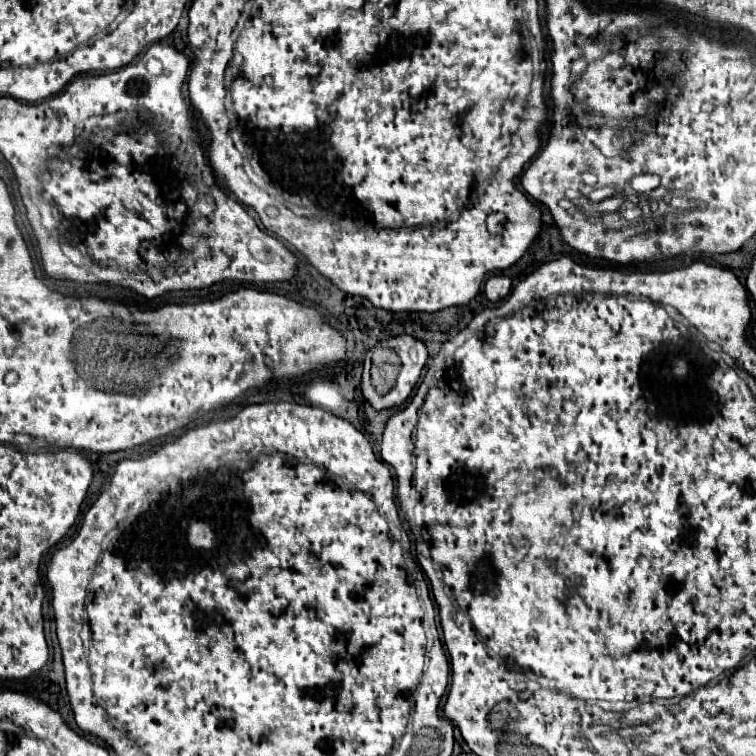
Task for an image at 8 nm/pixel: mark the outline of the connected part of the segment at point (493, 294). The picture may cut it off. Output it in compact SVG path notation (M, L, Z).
M491 275L485 283L485 297L489 301L501 301L511 291L511 279L505 275Z

